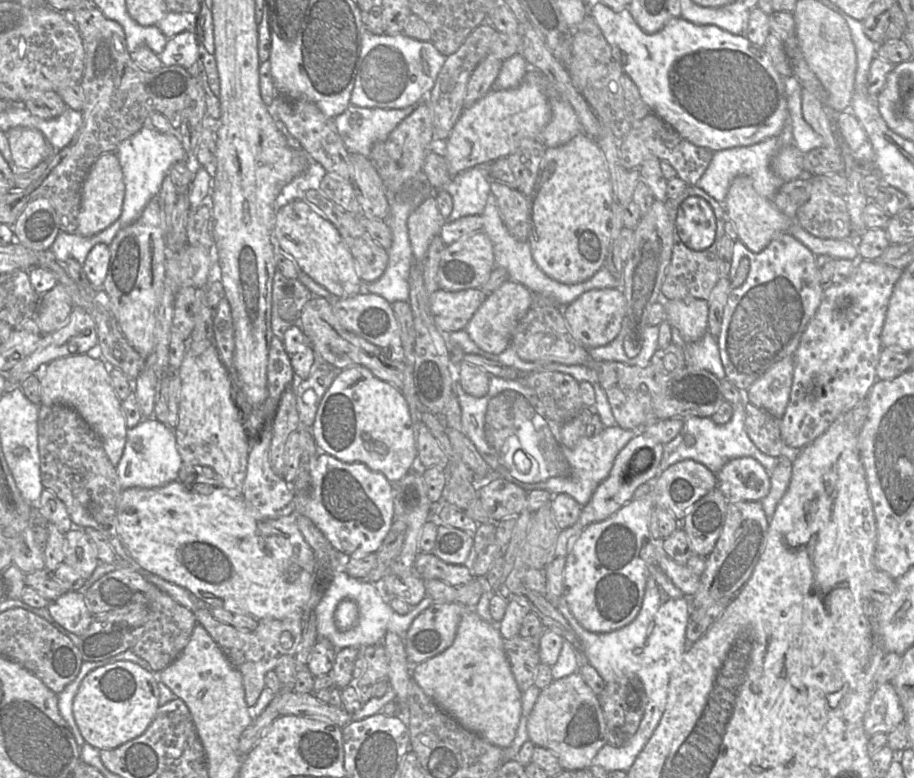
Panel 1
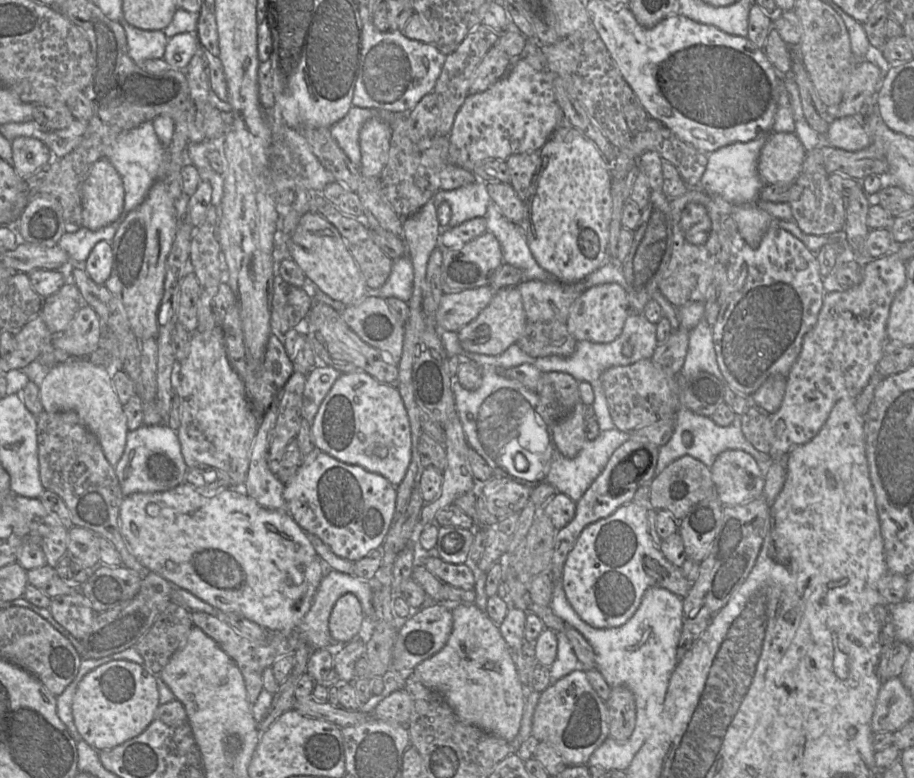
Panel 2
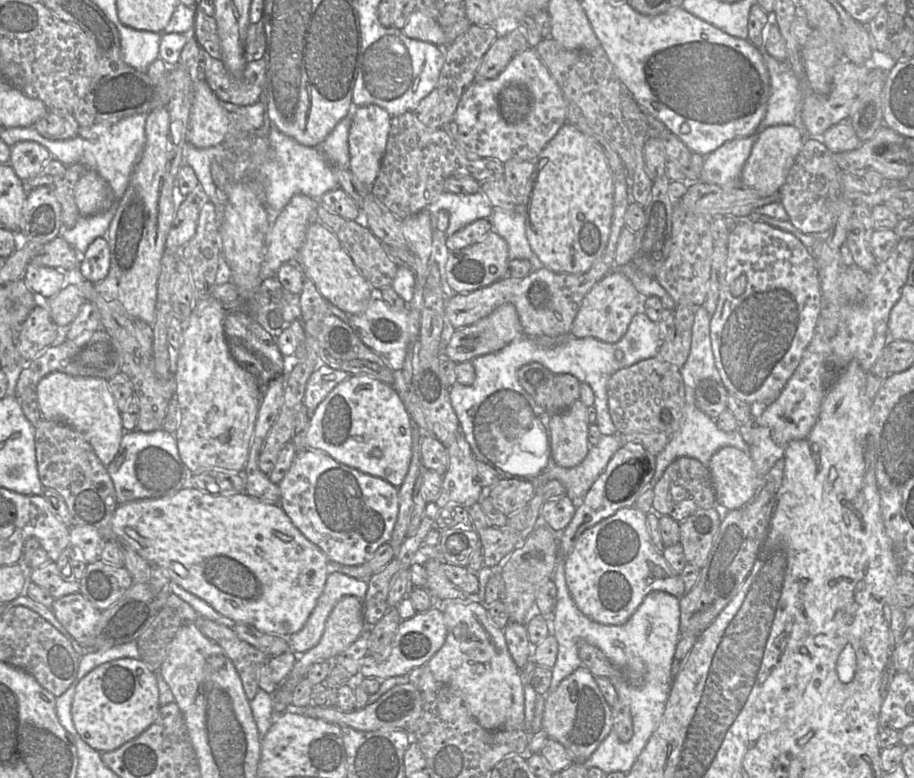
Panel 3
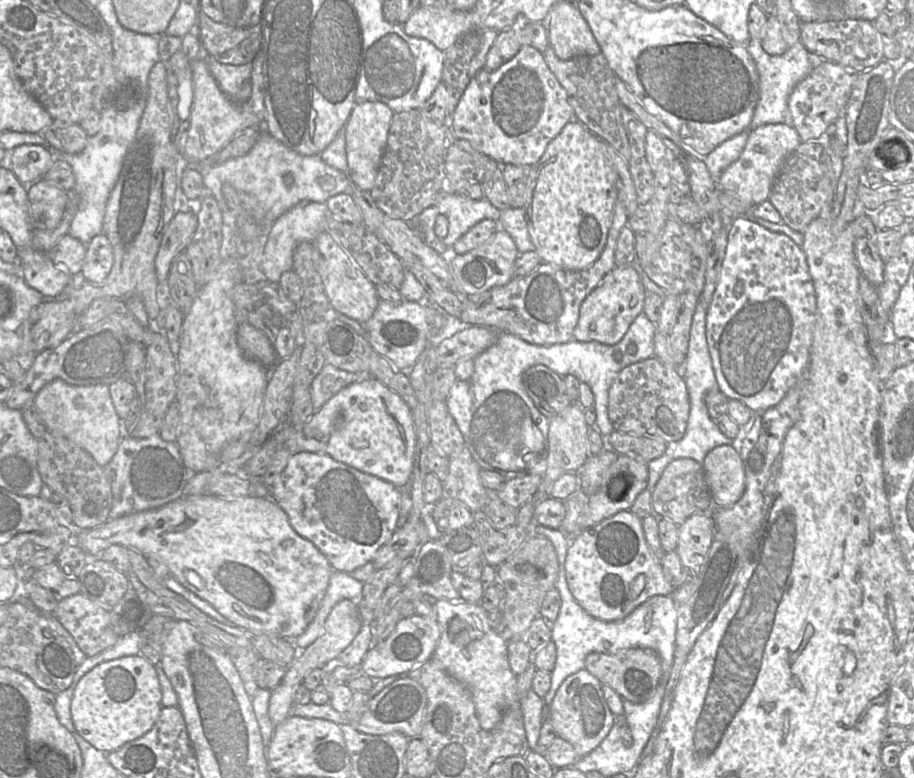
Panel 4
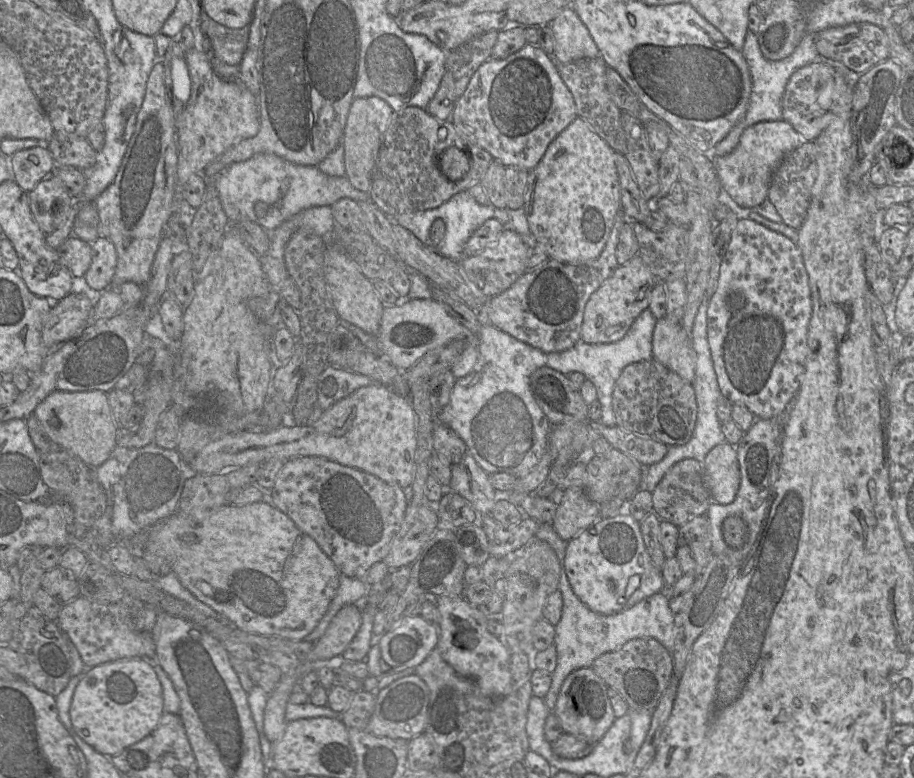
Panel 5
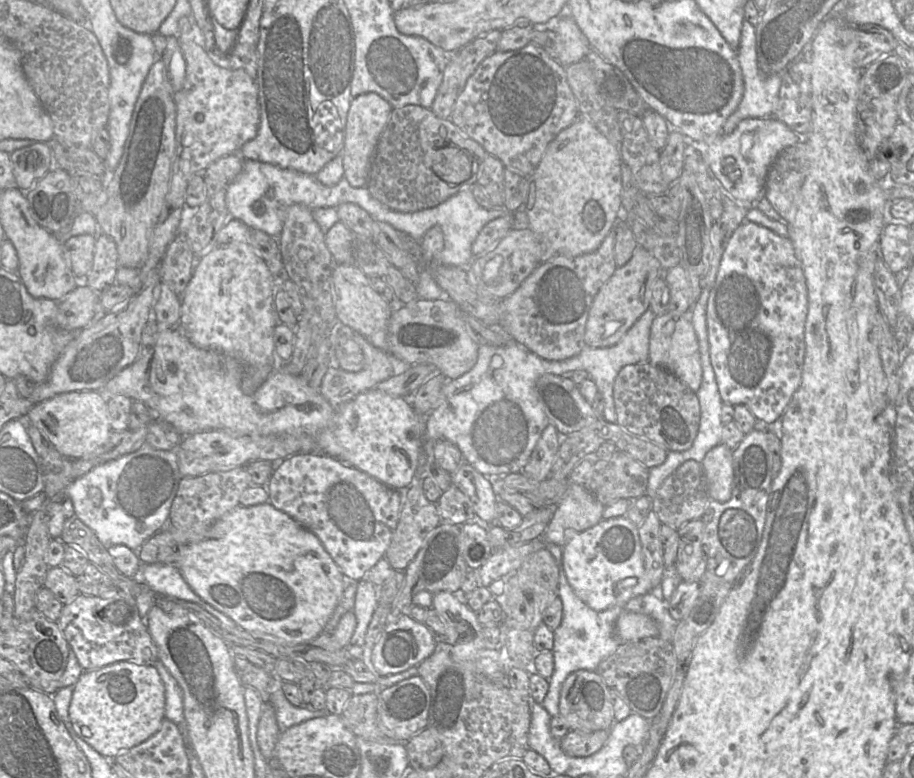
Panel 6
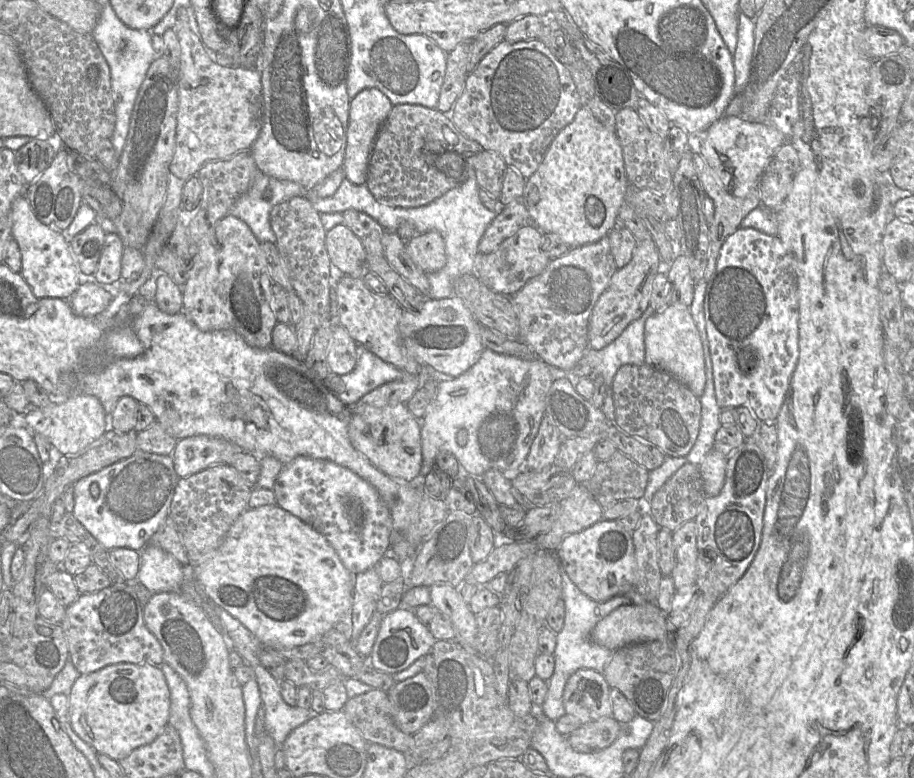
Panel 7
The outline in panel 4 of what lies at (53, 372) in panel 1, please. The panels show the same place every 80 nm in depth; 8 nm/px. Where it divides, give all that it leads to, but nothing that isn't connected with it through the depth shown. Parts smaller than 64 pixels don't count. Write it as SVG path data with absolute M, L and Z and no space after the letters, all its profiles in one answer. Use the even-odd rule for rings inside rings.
M54 379L42 387L34 403L52 435L74 442L91 454L101 467L111 461L125 435L106 384L73 386L62 379Z

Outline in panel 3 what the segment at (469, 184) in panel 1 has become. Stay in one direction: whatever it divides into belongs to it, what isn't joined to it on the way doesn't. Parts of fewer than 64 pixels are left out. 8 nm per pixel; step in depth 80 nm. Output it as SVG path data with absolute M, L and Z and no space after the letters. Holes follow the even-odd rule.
M482 190L474 194L443 191L427 206L427 210L430 213L432 233L437 230L439 211L448 211L449 225L446 232L446 237L448 237L475 220L482 218L490 220L493 206Z

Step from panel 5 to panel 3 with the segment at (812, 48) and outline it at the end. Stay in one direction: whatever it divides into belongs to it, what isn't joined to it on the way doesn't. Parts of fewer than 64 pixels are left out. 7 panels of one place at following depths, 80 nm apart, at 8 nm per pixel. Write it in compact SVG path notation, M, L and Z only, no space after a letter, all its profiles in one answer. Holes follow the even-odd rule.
M760 47L770 77L770 95L766 114L755 133L770 126L793 124L795 116L800 114L804 97L800 83L788 61L779 61Z

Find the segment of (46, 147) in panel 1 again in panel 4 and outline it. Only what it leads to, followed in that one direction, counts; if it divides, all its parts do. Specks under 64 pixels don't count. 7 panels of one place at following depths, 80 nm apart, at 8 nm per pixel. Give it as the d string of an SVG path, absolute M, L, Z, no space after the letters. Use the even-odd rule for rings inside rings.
M23 144L7 153L12 172L24 185L39 180L54 161L48 149L36 144Z

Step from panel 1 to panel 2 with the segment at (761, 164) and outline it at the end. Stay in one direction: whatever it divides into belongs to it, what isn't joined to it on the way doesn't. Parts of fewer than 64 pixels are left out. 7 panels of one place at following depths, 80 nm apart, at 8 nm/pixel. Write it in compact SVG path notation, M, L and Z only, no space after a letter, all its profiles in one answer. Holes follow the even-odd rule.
M761 133L757 138L748 142L735 142L723 146L710 154L706 169L701 177L699 188L712 196L720 196L732 205L744 205L756 203L756 205L767 211L775 220L793 221L792 209L787 202L768 202L760 200L760 191L765 186L761 179L757 164L760 152L769 133Z

